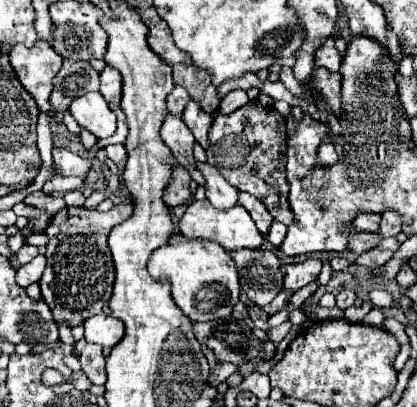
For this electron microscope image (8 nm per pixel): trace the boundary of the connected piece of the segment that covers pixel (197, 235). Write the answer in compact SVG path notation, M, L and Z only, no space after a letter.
M208 199L194 201L194 203L188 205L184 217L180 219L180 231L188 239L210 239L214 243L220 243L228 253L234 251L234 249L244 249L244 247L256 249L264 243L264 237L260 235L260 231L256 229L250 213L244 207L236 205L232 209L222 211L222 209L212 207Z

